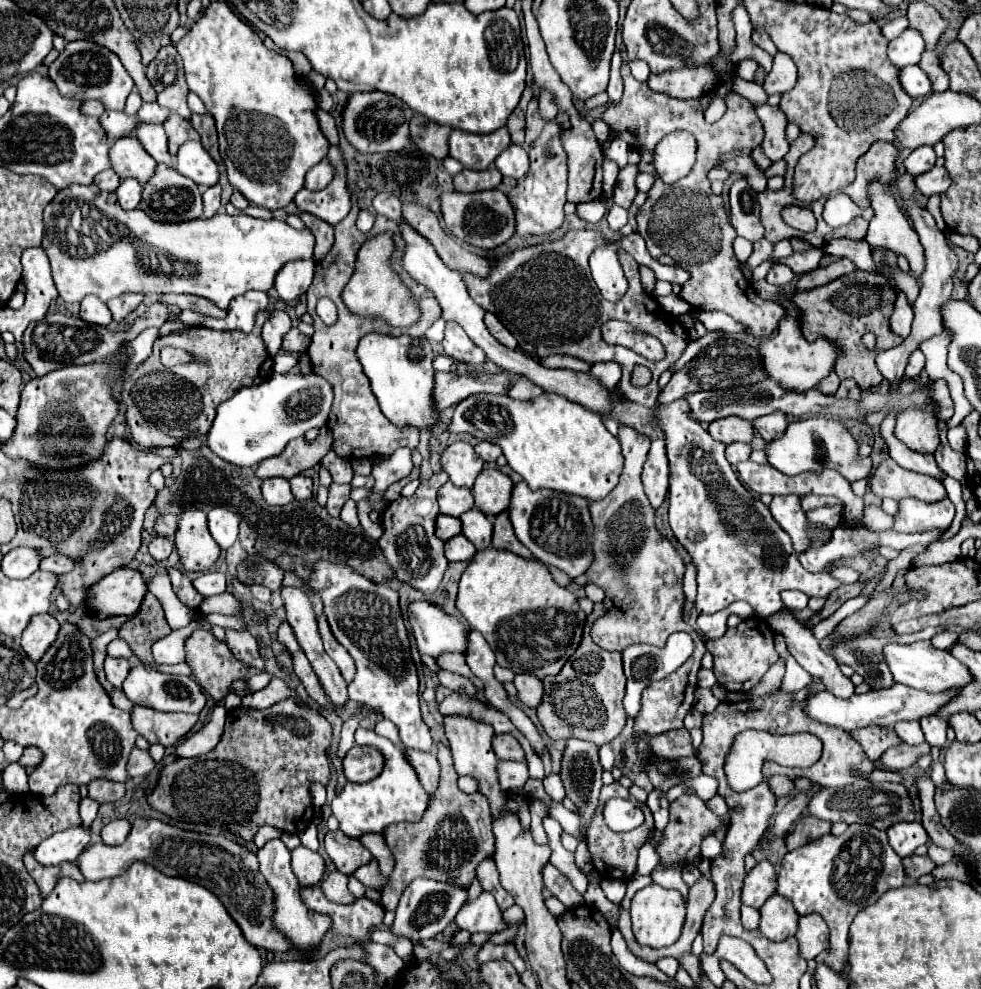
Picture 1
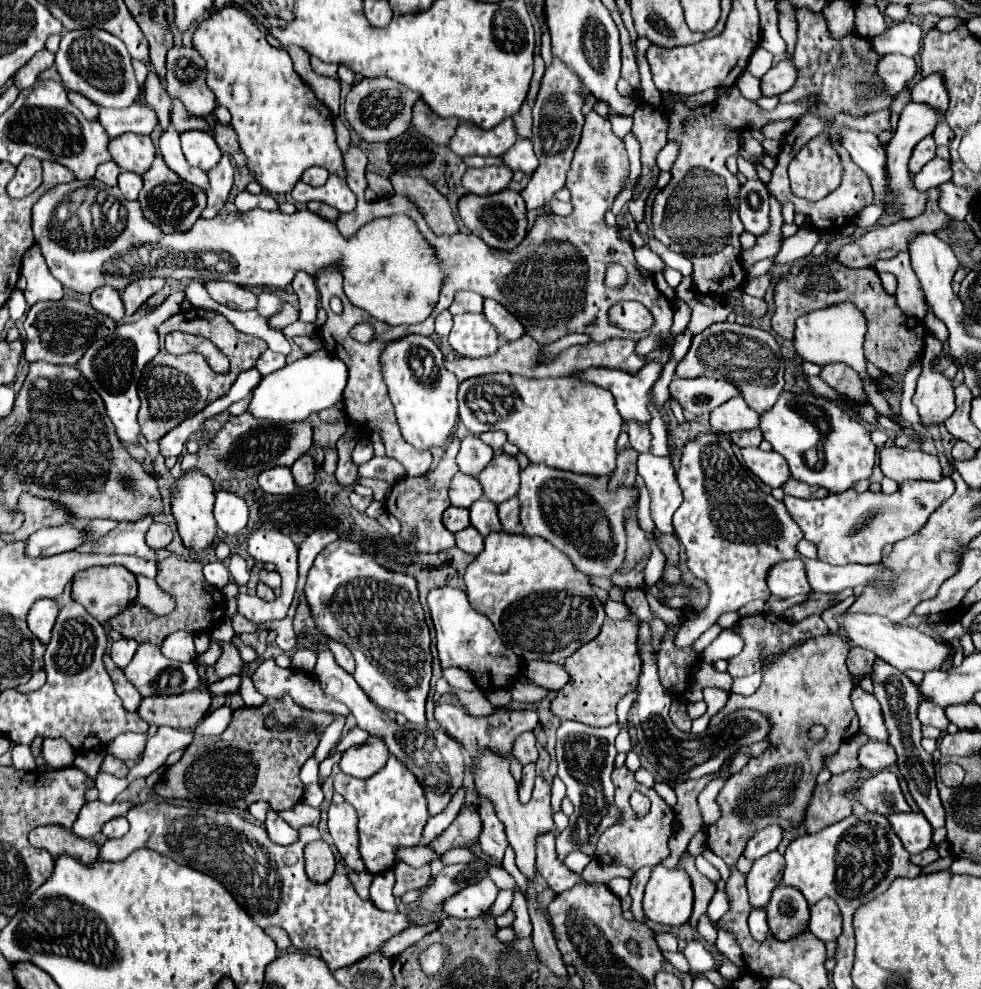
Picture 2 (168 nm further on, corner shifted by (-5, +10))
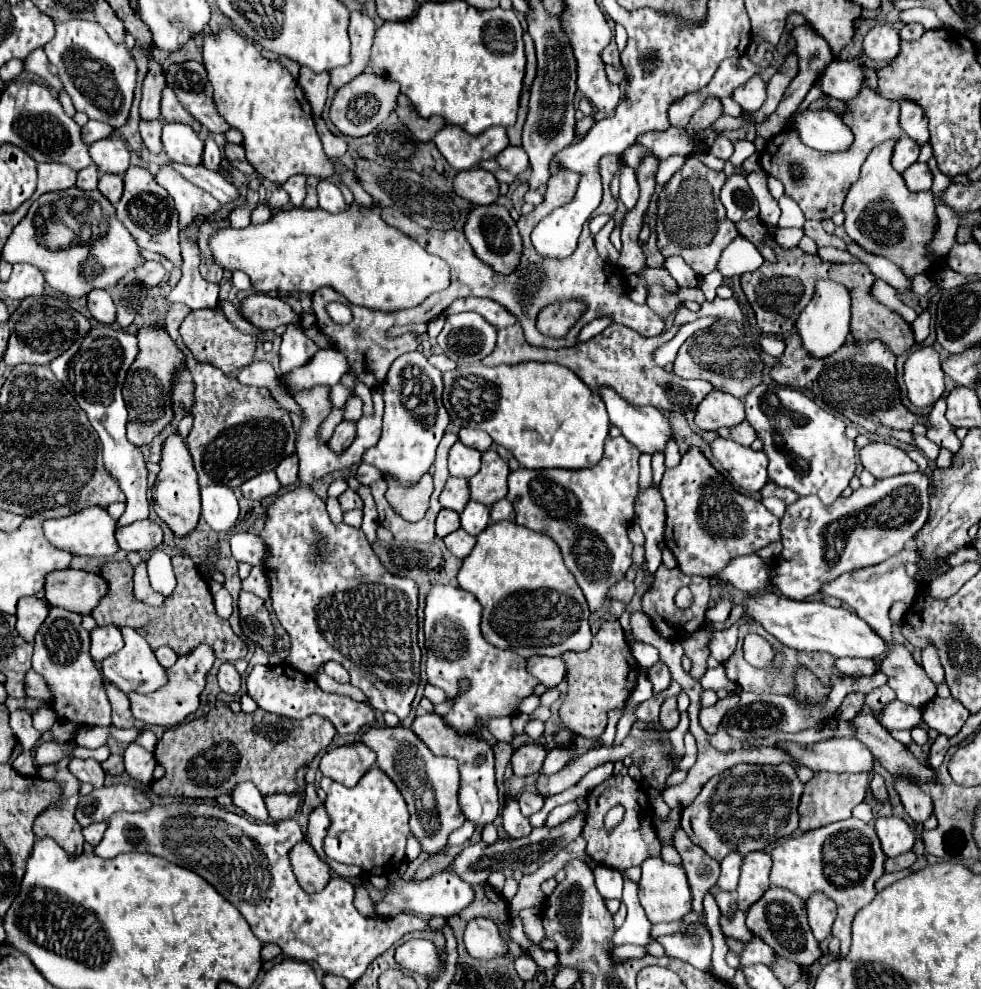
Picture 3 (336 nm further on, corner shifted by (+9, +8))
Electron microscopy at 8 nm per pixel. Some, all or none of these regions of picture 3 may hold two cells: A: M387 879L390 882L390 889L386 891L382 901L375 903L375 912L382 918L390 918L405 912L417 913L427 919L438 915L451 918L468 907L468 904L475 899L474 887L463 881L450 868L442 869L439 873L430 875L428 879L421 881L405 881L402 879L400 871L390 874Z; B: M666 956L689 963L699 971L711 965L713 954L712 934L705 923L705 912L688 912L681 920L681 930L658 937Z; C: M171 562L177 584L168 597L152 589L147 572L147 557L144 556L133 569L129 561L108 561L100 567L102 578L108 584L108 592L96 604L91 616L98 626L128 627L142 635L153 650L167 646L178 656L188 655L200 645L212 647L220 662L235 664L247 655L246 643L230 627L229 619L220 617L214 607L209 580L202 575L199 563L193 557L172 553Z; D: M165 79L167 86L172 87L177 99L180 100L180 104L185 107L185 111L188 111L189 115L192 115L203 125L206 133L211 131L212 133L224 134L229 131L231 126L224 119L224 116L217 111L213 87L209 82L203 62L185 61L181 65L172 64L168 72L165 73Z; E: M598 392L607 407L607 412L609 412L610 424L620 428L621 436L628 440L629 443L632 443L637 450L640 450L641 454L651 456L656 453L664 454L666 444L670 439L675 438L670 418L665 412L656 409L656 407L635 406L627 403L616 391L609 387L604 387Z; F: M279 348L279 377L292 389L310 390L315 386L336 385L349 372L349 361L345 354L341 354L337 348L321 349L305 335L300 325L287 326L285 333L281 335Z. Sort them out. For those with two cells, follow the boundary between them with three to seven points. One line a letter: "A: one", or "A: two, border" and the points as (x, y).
A: one
B: one
C: two, border (134, 569), (132, 571), (132, 592), (139, 600), (152, 606), (157, 606), (165, 597)
D: one
E: one
F: two, border (321, 349), (306, 363), (297, 366), (284, 379)

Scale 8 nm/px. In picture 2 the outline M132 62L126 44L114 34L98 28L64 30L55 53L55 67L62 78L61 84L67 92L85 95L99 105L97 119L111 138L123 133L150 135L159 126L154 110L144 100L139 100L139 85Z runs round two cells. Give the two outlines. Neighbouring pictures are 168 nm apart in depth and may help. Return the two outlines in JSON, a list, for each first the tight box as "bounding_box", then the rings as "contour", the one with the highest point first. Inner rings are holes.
[{"bounding_box":[55,28,140,109],"contour":[[[98,28],[64,30],[55,53],[55,67],[67,92],[85,95],[99,108],[126,109],[140,99],[132,62],[126,44],[114,34]]]},{"bounding_box":[97,100,159,138],"contour":[[[138,100],[126,109],[99,108],[97,119],[111,138],[123,133],[150,135],[159,126],[154,110],[144,100]]]}]

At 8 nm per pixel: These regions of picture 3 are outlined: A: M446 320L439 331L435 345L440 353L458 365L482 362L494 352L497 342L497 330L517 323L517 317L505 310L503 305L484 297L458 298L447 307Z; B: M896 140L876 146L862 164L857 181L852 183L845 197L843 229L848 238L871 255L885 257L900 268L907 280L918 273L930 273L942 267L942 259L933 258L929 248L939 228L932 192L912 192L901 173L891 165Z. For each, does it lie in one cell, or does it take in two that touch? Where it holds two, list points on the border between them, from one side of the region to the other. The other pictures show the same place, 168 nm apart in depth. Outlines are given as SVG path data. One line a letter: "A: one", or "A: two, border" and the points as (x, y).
A: two, border (446, 316), (463, 311), (473, 311), (479, 313), (497, 329)
B: one

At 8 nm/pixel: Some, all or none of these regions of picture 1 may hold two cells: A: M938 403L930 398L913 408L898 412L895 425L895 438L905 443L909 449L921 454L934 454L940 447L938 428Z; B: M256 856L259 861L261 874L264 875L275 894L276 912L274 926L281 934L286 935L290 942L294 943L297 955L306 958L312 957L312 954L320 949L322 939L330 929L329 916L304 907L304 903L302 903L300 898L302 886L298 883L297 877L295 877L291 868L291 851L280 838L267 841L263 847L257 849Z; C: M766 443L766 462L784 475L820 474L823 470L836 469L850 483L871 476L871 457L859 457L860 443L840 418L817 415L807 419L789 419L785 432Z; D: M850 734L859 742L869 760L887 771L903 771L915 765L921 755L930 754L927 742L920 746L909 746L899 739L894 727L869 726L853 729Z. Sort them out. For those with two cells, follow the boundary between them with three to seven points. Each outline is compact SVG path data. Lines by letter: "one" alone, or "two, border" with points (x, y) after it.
A: one
B: one
C: one
D: two, border (902, 744), (889, 746), (880, 755), (877, 762)

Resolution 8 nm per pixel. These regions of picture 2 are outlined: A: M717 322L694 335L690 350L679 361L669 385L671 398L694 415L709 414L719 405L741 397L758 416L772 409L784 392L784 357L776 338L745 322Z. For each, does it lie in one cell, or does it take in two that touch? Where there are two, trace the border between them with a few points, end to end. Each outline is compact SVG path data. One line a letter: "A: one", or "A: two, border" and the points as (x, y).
A: two, border (675, 376), (680, 378), (694, 378), (697, 376), (726, 378), (733, 382), (743, 395)

